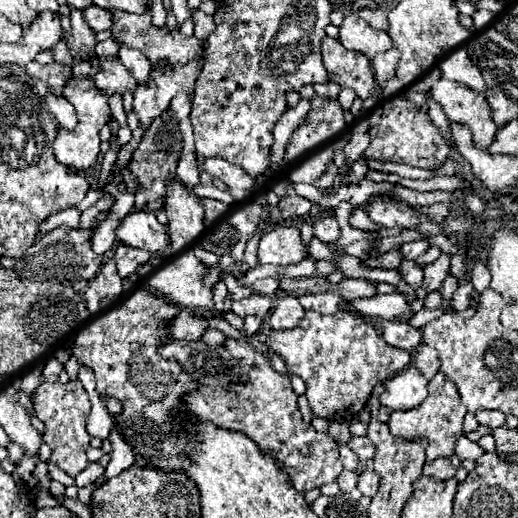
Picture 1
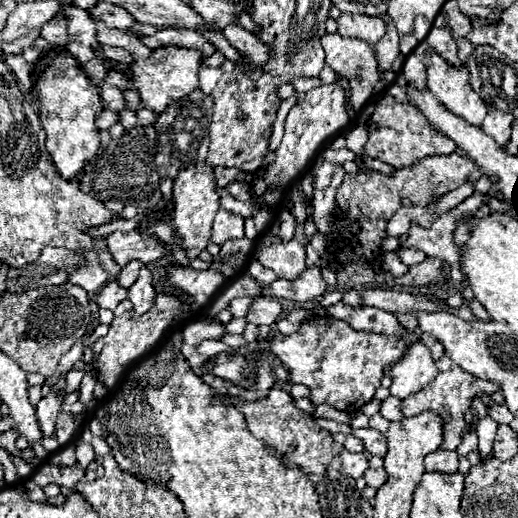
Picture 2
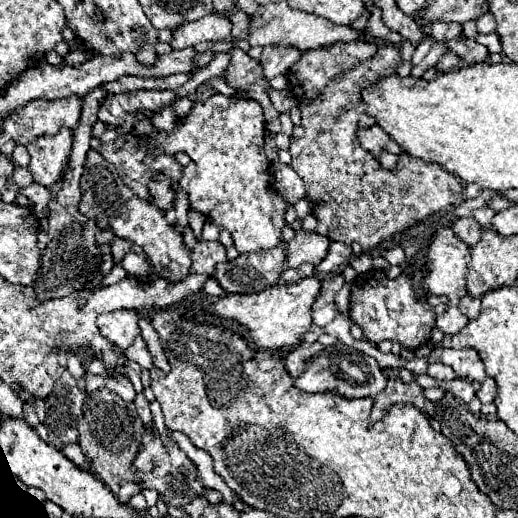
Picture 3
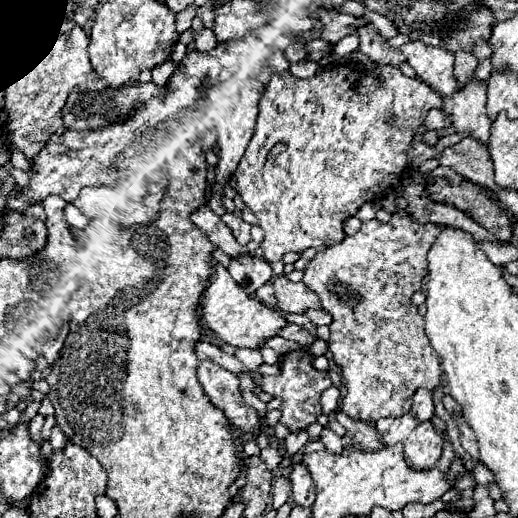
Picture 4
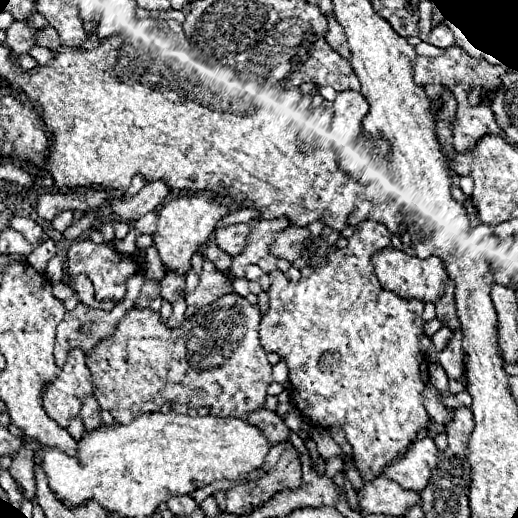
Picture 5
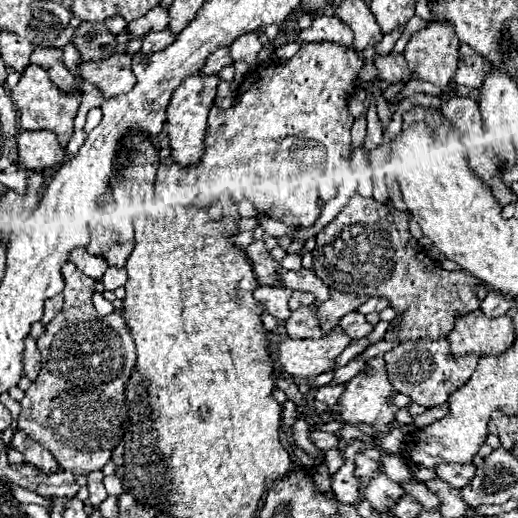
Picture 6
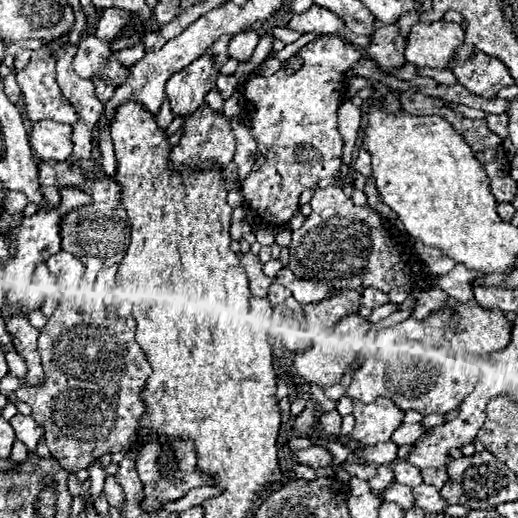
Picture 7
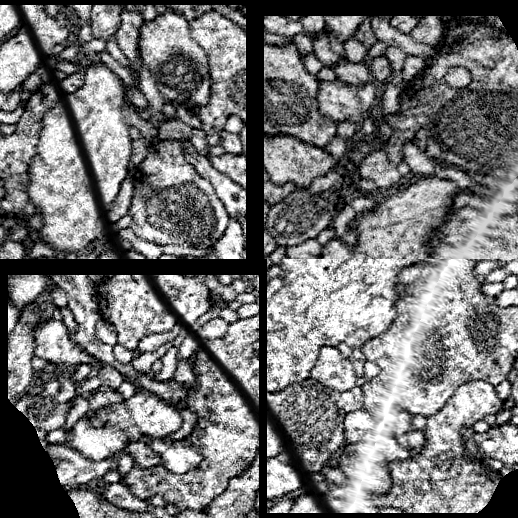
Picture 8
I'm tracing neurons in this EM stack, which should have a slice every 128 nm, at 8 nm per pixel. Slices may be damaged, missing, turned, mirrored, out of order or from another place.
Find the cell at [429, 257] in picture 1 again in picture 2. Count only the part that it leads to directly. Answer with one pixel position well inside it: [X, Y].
[391, 263]

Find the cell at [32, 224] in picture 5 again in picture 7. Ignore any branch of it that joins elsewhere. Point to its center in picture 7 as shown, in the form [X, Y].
[384, 478]

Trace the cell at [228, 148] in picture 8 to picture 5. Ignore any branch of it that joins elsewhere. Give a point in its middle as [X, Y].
[172, 287]

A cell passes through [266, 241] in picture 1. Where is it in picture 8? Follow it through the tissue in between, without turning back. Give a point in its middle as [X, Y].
[237, 166]

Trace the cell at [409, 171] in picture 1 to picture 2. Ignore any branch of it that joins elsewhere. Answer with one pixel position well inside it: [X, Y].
[344, 155]

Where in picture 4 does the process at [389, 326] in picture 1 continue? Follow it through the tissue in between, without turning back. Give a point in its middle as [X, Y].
[302, 321]

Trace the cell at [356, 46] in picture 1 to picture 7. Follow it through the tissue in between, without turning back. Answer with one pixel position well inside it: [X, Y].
[317, 20]

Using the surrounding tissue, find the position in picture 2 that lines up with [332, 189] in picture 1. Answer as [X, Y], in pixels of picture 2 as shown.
[328, 185]

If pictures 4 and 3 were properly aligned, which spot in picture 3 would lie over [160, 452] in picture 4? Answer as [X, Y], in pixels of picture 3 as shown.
[373, 462]

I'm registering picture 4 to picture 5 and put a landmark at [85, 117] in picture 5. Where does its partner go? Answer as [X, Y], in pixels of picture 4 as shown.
[158, 459]

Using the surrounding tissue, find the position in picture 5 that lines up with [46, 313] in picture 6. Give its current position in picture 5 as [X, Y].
[338, 36]

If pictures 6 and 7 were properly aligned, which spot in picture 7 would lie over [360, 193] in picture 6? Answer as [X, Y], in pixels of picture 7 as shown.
[342, 197]

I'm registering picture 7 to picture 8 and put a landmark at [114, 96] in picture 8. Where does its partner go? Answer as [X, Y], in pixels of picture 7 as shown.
[468, 250]

